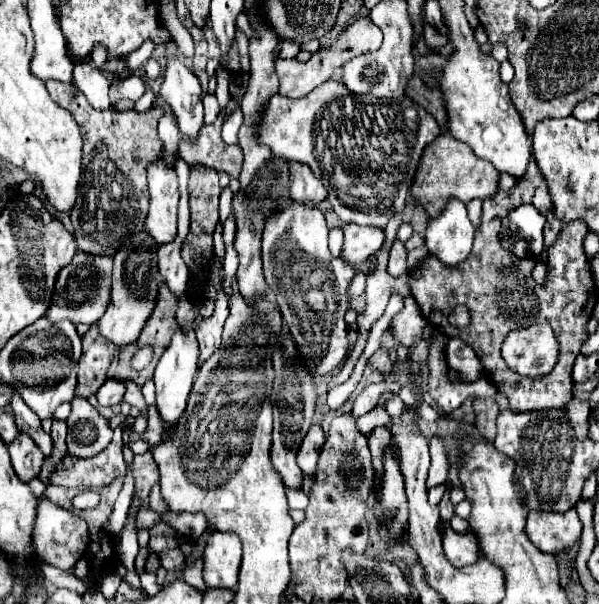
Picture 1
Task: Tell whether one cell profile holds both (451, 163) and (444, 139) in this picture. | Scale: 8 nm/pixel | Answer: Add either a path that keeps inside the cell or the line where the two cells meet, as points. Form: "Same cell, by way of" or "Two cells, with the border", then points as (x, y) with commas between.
Same cell, by way of (439, 152)

